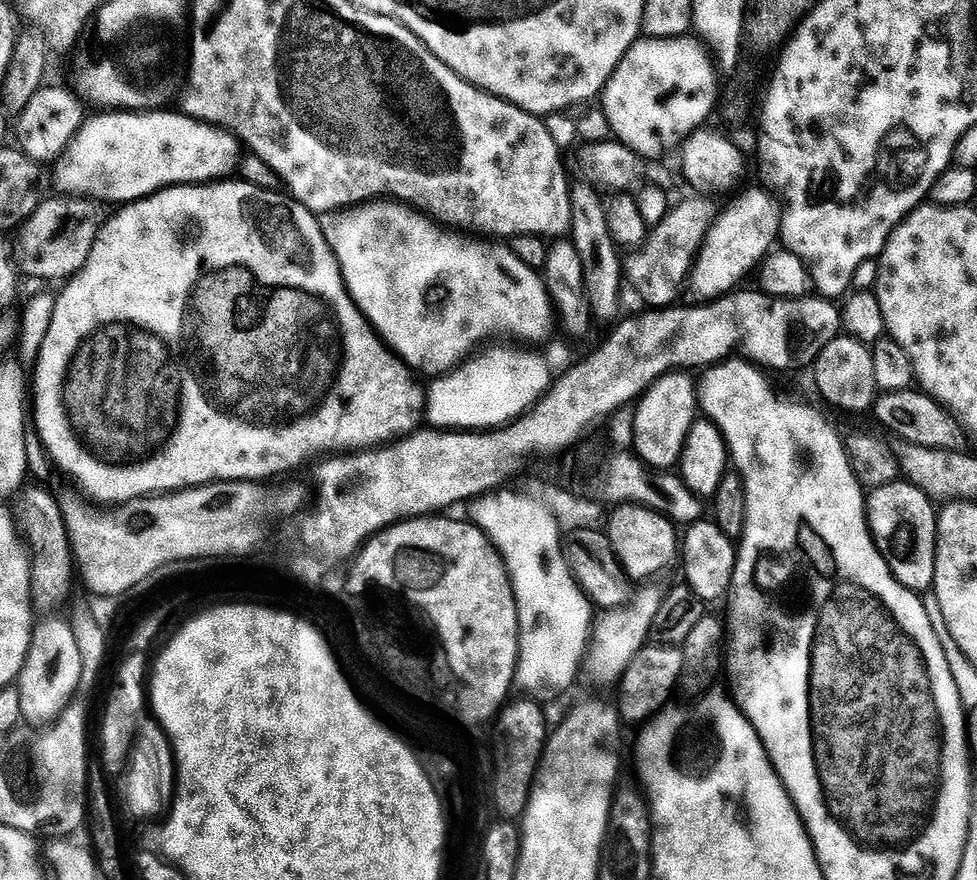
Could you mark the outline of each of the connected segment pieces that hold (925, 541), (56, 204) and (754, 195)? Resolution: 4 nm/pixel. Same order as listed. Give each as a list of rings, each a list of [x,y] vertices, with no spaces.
[[[903,479],[871,489],[866,496],[868,531],[872,533],[872,540],[876,543],[876,549],[890,566],[893,578],[917,594],[927,593],[932,588],[932,579],[936,573],[935,563],[924,564],[924,560],[931,561],[936,555],[936,538],[938,535],[938,512],[937,509],[932,509],[932,504],[928,500],[931,500],[929,493],[923,492],[915,484],[907,483]]]
[[[49,196],[19,229],[14,255],[19,273],[38,280],[67,281],[88,263],[96,236],[108,213],[105,205],[94,197]]]
[[[750,188],[725,211],[717,215],[690,275],[690,284],[702,300],[719,299],[733,291],[732,286],[748,271],[755,269],[775,247],[780,234],[781,201],[762,188]]]

